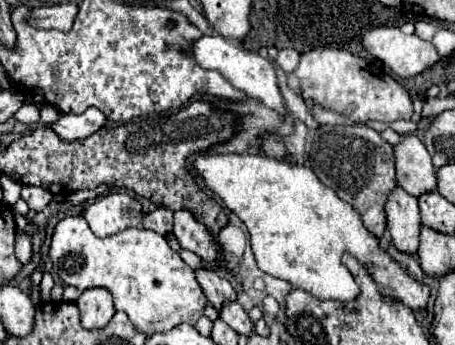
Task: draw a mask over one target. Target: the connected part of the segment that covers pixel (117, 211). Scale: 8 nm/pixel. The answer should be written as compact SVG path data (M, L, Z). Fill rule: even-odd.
M111 193L87 205L83 217L97 237L109 237L123 229L137 227L143 219L143 211L137 199L125 193Z

